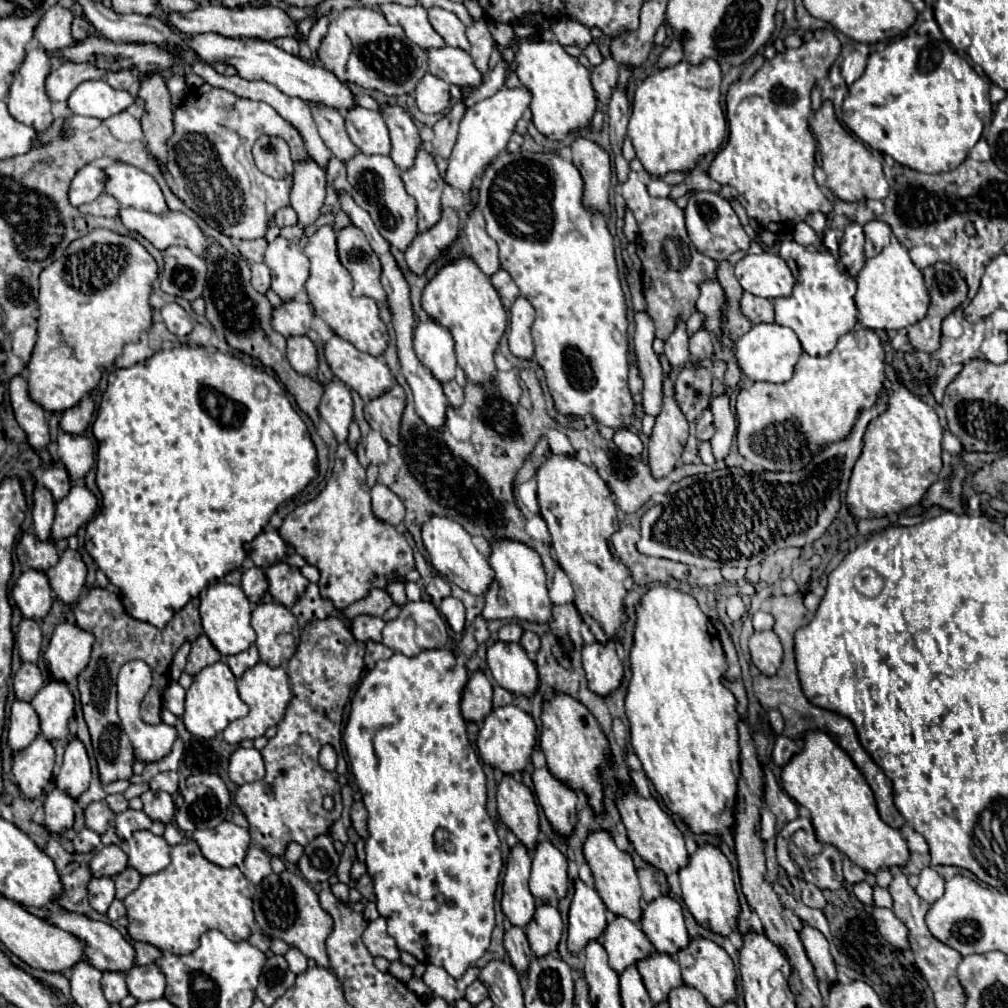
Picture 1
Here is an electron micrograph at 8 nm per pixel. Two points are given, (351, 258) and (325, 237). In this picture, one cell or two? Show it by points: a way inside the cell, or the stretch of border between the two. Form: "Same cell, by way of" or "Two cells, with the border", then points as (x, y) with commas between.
Two cells, with the border (337, 231), (338, 258), (342, 266), (348, 270), (352, 277), (352, 294), (357, 297), (369, 296), (378, 303)

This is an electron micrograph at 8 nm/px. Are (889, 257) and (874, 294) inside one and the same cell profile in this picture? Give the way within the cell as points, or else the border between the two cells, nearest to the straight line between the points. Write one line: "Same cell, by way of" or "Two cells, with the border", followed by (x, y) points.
Same cell, by way of (884, 276)

